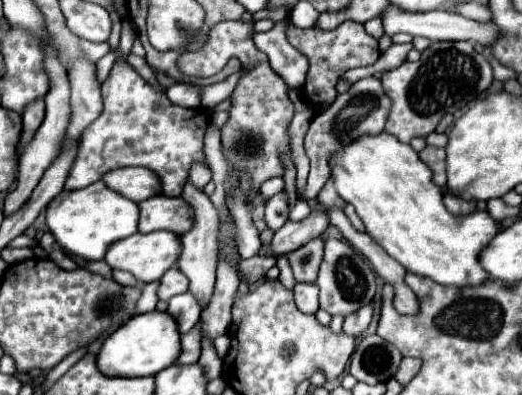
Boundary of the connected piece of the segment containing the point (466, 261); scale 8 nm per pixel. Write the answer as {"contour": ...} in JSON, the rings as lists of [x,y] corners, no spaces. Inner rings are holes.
{"contour":[[[377,134],[377,136],[363,136],[355,142],[351,142],[339,156],[331,158],[333,162],[333,172],[331,176],[335,178],[335,188],[339,196],[353,204],[359,218],[365,224],[365,230],[385,252],[395,258],[407,272],[431,278],[437,284],[443,286],[477,286],[487,282],[491,276],[481,268],[479,262],[479,252],[493,240],[499,232],[501,226],[497,220],[493,220],[487,212],[471,212],[469,216],[453,216],[447,212],[443,204],[443,190],[433,182],[433,172],[429,170],[427,164],[423,164],[417,156],[417,152],[409,146],[399,142],[391,134]]]}

